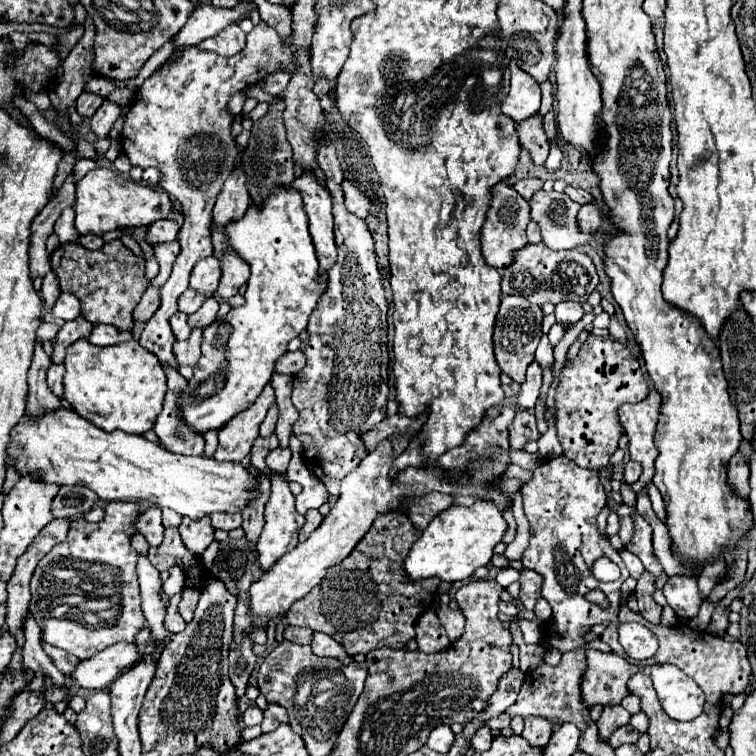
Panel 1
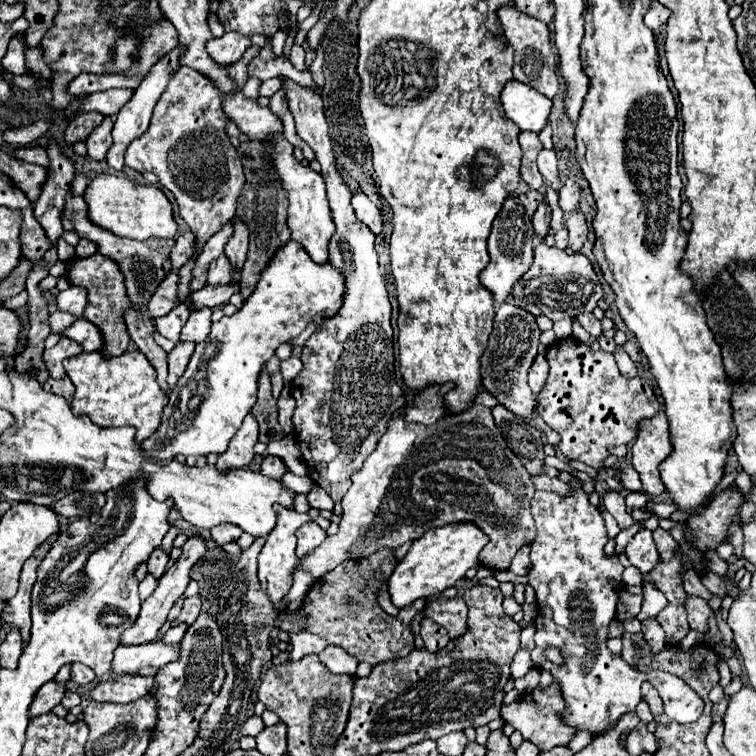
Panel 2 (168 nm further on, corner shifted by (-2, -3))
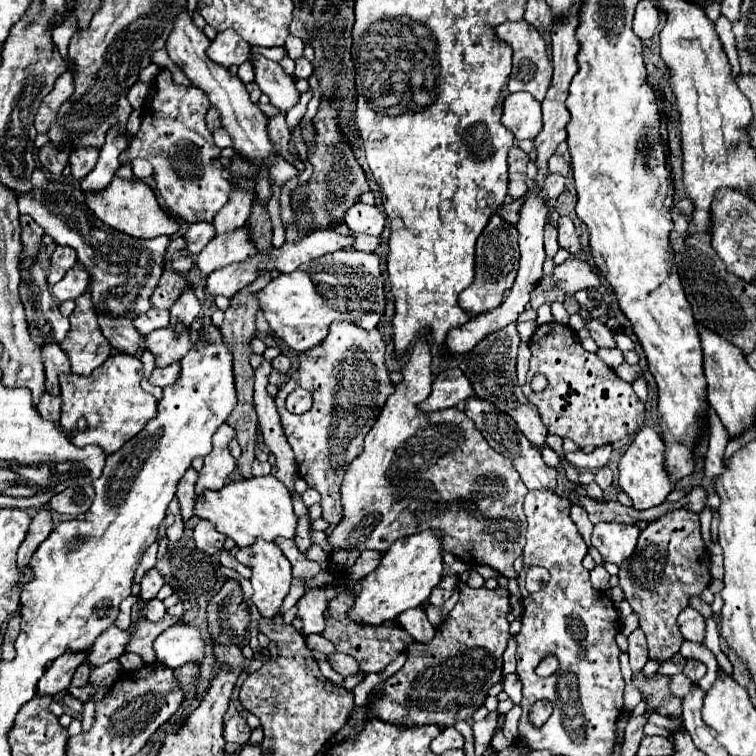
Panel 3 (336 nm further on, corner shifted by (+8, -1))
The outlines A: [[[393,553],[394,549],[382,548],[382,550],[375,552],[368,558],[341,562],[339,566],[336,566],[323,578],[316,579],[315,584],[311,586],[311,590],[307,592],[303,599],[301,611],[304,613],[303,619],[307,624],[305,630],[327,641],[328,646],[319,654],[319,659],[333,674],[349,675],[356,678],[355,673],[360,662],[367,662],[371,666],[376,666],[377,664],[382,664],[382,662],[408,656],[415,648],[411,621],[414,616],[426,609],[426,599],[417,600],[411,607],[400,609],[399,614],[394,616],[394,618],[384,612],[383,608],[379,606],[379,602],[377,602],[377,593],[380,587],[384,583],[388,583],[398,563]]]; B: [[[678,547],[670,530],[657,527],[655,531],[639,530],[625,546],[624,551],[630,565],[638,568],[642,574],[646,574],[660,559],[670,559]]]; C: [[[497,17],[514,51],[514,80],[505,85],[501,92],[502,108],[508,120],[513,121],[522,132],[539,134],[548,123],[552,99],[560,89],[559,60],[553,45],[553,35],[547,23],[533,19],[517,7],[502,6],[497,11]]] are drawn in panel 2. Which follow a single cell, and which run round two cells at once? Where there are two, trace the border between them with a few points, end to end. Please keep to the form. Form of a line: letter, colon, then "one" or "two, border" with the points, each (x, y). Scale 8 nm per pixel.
A: two, border (328, 645), (338, 645), (352, 655), (359, 663)
B: two, border (652, 531), (652, 540), (660, 558)
C: two, border (514, 79), (522, 83), (528, 83), (536, 91), (540, 91), (551, 99)

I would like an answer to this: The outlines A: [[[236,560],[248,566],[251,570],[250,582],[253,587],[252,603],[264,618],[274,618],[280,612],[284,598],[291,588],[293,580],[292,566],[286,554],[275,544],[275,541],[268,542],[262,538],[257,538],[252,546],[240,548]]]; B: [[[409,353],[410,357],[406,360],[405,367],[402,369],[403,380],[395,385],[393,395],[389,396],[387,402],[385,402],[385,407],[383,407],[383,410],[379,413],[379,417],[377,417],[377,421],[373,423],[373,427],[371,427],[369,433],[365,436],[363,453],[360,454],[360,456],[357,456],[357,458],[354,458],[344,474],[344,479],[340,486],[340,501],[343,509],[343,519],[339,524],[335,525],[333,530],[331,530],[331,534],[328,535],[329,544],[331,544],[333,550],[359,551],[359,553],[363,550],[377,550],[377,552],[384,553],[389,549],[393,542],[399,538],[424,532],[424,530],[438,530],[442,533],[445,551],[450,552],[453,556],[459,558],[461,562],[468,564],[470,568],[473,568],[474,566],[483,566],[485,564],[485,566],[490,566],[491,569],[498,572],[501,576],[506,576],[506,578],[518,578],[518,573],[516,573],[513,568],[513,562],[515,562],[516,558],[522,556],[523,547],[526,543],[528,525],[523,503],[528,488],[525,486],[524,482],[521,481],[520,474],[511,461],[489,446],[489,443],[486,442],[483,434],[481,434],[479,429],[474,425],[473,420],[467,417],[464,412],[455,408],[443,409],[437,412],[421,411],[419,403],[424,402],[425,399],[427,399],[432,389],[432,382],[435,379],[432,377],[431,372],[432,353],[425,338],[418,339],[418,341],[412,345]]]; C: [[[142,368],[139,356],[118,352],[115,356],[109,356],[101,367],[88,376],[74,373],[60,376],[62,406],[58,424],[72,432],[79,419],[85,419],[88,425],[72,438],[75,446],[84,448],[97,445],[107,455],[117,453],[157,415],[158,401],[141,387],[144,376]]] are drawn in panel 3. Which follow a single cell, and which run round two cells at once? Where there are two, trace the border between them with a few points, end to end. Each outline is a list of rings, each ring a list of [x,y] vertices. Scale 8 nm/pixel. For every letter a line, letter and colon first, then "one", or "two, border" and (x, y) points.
A: one
B: one
C: one

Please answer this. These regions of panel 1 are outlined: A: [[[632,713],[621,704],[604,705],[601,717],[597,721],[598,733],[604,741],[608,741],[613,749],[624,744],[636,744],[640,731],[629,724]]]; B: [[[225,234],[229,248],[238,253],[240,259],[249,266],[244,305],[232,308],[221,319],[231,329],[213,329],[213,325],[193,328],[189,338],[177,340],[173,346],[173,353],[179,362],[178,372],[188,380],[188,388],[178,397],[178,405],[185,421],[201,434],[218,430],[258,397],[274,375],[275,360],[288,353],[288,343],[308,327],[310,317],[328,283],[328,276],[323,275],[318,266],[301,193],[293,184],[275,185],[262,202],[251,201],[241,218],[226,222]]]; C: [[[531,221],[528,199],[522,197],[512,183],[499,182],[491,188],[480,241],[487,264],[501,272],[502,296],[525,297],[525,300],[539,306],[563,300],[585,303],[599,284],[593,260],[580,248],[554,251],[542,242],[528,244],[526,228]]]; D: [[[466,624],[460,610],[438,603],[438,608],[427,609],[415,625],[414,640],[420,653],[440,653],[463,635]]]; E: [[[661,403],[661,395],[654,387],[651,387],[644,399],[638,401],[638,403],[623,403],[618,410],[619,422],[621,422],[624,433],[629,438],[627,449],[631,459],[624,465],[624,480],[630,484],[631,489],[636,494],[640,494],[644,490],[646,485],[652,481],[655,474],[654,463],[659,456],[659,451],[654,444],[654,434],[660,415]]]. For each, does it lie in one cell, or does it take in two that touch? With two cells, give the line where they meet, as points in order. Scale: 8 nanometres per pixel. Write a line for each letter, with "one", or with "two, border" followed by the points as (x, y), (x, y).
A: two, border (628, 724), (622, 724), (615, 728), (609, 735), (608, 740)
B: two, border (202, 328), (203, 337), (200, 345), (200, 356), (193, 367), (190, 380)
C: two, border (528, 244), (519, 248), (512, 255), (512, 260), (500, 270)
D: two, border (436, 610), (438, 620), (451, 642)
E: two, border (631, 460), (636, 460), (641, 465), (641, 474), (637, 480), (630, 484)

